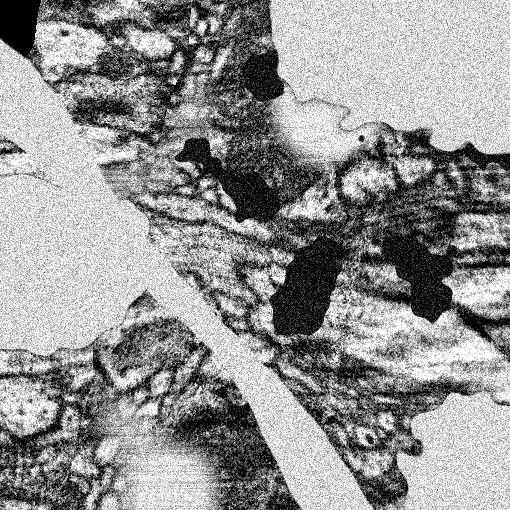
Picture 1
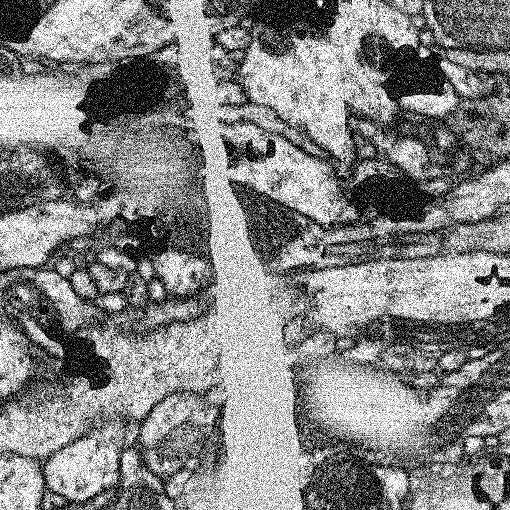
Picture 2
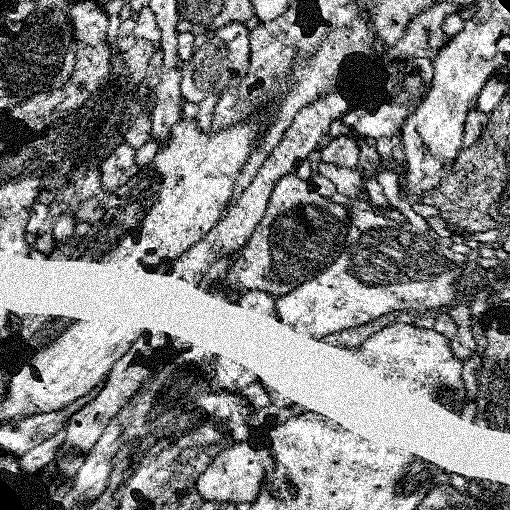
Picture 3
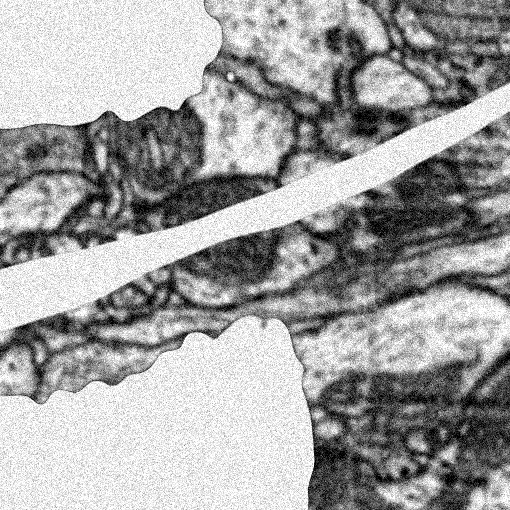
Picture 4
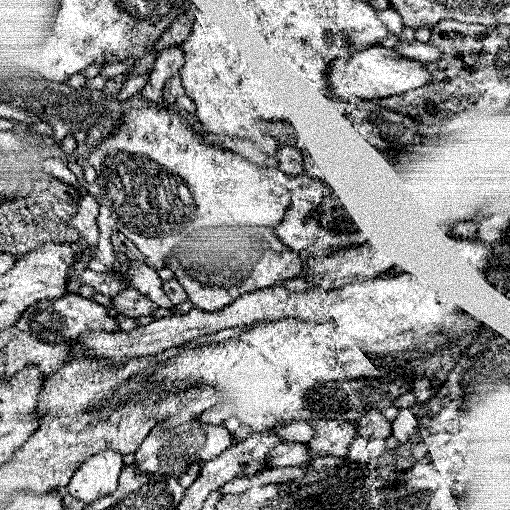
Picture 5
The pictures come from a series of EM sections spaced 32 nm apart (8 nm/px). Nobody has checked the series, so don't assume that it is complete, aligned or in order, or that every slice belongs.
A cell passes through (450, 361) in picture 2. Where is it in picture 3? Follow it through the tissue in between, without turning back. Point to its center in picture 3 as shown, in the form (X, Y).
(45, 245)

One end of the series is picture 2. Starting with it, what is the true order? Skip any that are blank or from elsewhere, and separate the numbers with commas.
2, 1, 4, 3, 5

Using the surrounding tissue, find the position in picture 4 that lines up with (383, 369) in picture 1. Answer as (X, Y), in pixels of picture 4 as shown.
(408, 372)

